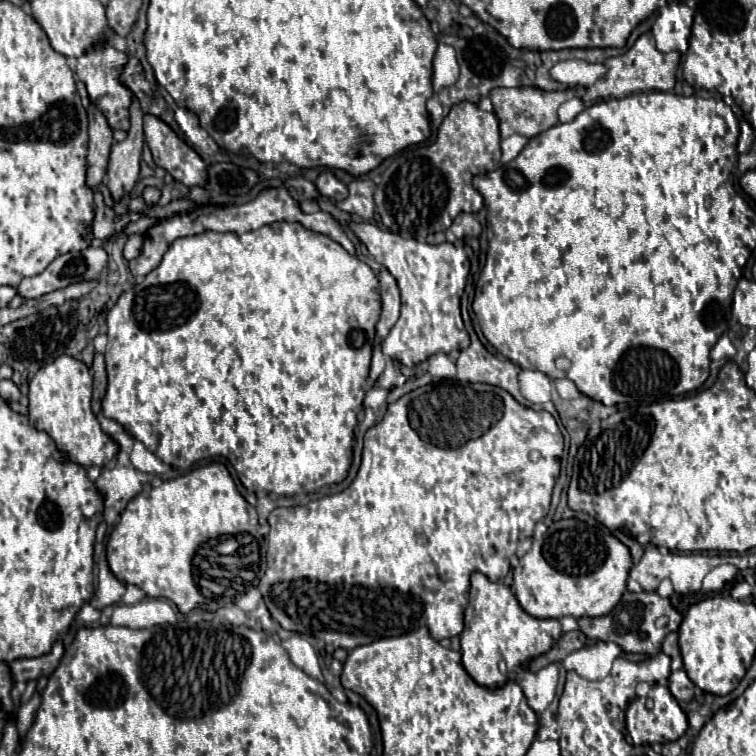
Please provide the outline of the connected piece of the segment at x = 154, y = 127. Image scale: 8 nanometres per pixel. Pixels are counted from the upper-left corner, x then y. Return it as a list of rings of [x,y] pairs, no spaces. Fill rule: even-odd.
[[[153,115],[143,117],[145,141],[153,153],[153,159],[159,167],[163,167],[175,181],[193,187],[205,187],[205,161],[189,147],[183,139],[179,139],[169,125]]]

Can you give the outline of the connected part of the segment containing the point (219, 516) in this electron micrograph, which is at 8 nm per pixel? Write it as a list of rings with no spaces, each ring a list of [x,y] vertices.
[[[211,463],[205,467],[199,467],[187,475],[181,475],[177,479],[163,481],[159,487],[153,487],[149,493],[139,493],[125,511],[121,513],[119,525],[113,529],[109,541],[107,541],[107,563],[111,573],[125,585],[137,585],[147,597],[165,597],[177,605],[181,613],[189,613],[191,609],[205,605],[205,609],[219,609],[223,603],[223,597],[205,597],[201,593],[199,583],[193,577],[193,561],[217,561],[221,569],[231,571],[237,579],[237,593],[245,591],[247,587],[255,587],[261,571],[261,547],[259,547],[259,523],[255,509],[239,495],[227,467],[223,463]]]

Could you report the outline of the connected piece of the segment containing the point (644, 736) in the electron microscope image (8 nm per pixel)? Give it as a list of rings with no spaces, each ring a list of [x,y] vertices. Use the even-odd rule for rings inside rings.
[[[653,685],[647,697],[635,697],[629,703],[629,709],[625,712],[626,729],[635,745],[651,745],[651,743],[667,743],[667,741],[675,741],[679,739],[685,729],[687,729],[687,715],[683,713],[683,709],[679,707],[677,699],[669,693],[667,687],[661,685]],[[653,701],[653,707],[647,709],[645,703]]]

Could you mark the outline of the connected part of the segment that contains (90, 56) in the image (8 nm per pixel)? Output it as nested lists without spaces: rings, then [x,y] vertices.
[[[105,43],[101,49],[87,51],[83,57],[79,57],[77,67],[75,67],[77,79],[85,83],[93,105],[97,105],[97,109],[101,109],[101,113],[105,113],[105,119],[109,121],[111,129],[121,129],[121,131],[129,129],[129,105],[133,101],[131,91],[127,91],[117,79],[119,69],[125,61],[127,61],[125,53],[119,53],[117,49],[113,49],[111,43]]]

